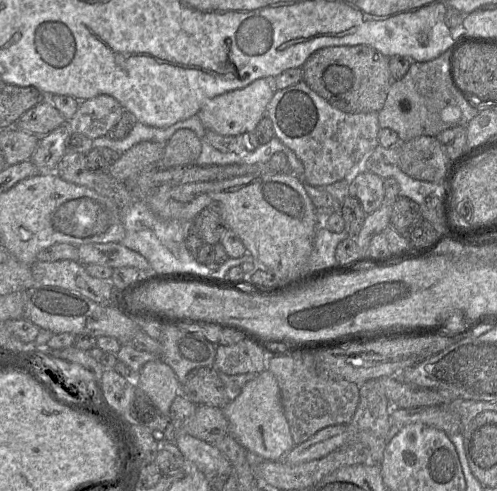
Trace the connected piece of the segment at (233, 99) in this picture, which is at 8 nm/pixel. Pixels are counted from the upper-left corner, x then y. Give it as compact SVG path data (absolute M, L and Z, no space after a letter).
M274 78L256 79L243 88L220 94L206 101L196 113L204 128L224 136L252 132L261 118L265 116L266 107L276 91Z

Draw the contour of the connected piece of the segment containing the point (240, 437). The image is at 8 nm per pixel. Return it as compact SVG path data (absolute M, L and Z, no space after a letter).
M264 370L245 383L238 396L222 408L229 424L229 434L247 451L267 461L282 460L294 447L274 375Z

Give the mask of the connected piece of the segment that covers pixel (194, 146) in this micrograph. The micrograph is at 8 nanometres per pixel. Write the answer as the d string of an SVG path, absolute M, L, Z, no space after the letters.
M179 129L165 143L157 168L194 164L200 152L201 143L195 132Z

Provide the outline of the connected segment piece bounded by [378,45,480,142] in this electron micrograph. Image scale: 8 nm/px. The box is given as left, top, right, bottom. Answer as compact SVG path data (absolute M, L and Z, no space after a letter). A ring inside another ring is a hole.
M450 47L437 58L425 62L412 62L407 73L398 80L393 80L389 87L385 103L378 111L378 122L381 128L390 128L399 136L399 142L406 142L418 136L436 136L445 129L457 126L466 127L480 110L471 106L455 85L451 74L451 56L456 49ZM400 100L409 101L409 109L401 111L398 108Z

